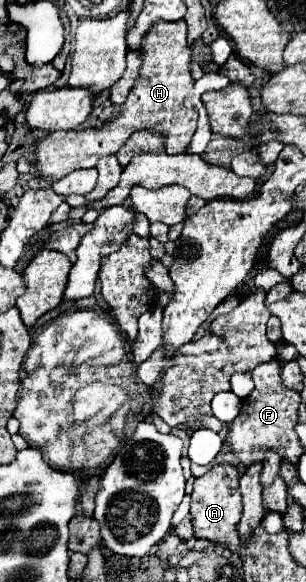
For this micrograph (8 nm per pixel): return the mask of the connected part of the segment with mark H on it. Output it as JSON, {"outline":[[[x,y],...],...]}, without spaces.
{"outline":[[[183,20],[177,22],[157,22],[143,38],[143,66],[139,70],[139,80],[131,88],[129,98],[125,100],[121,114],[101,128],[71,130],[71,132],[51,132],[35,142],[35,168],[39,178],[53,182],[71,174],[77,168],[97,166],[97,158],[107,154],[117,154],[117,150],[129,140],[129,136],[139,128],[149,128],[153,132],[165,134],[167,154],[181,154],[187,150],[195,128],[197,128],[197,110],[185,110],[185,98],[193,90],[193,76],[189,70],[191,64],[191,46],[187,44],[187,26]]]}

